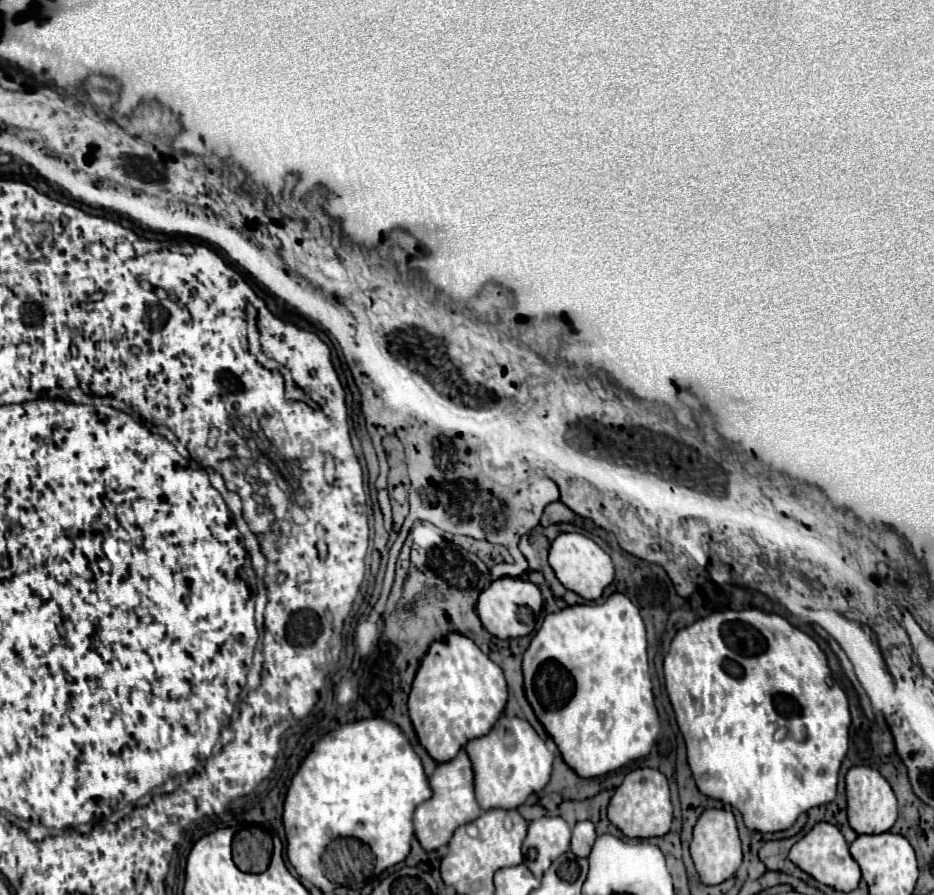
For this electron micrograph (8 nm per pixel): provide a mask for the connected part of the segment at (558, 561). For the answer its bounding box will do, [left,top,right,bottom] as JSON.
[548,533,614,601]

